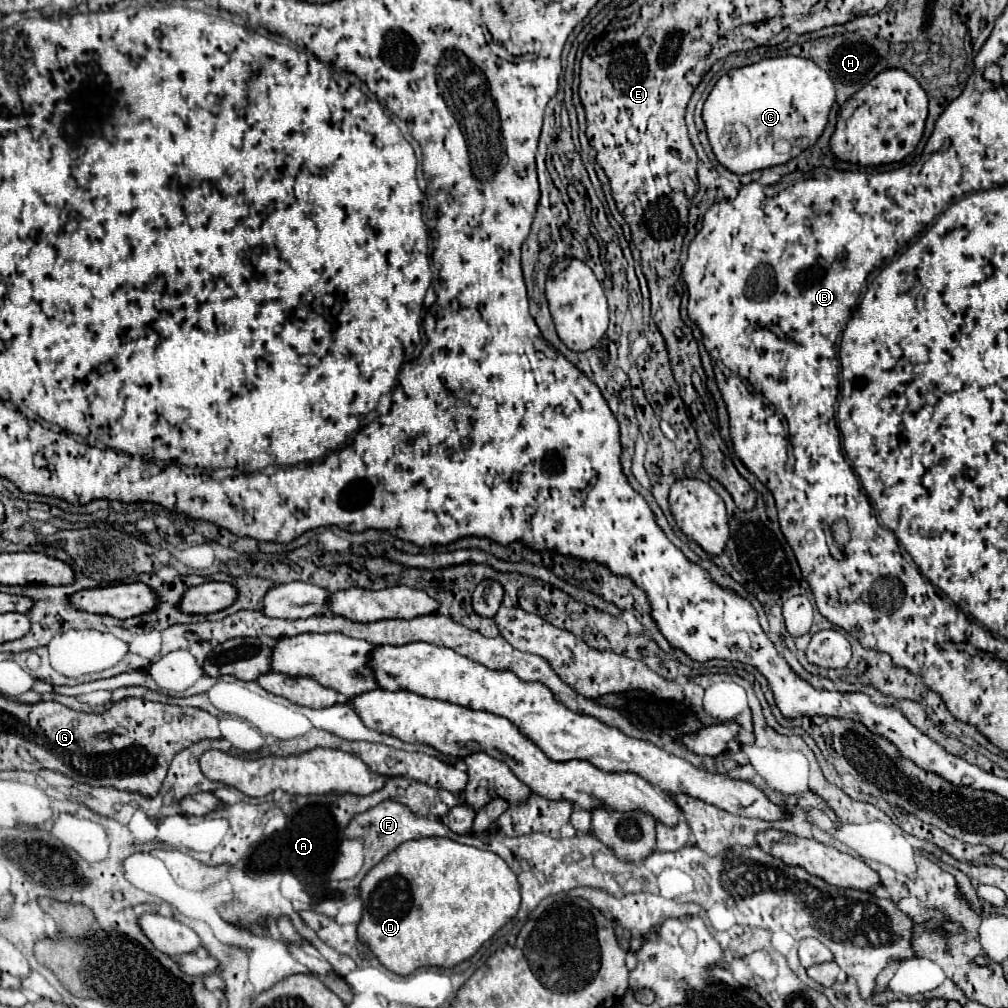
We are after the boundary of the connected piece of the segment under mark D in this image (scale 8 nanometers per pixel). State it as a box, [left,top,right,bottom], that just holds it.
[357,837,521,975]

